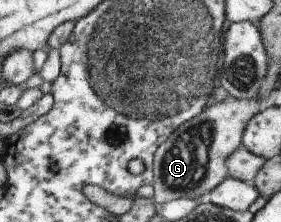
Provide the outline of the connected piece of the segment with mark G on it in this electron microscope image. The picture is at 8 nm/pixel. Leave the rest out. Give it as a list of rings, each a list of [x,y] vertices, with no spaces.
[[[258,96],[233,98],[209,104],[199,116],[183,123],[177,131],[161,144],[154,162],[154,195],[159,204],[183,198],[205,198],[229,174],[227,160],[242,145],[245,129],[259,112]]]

